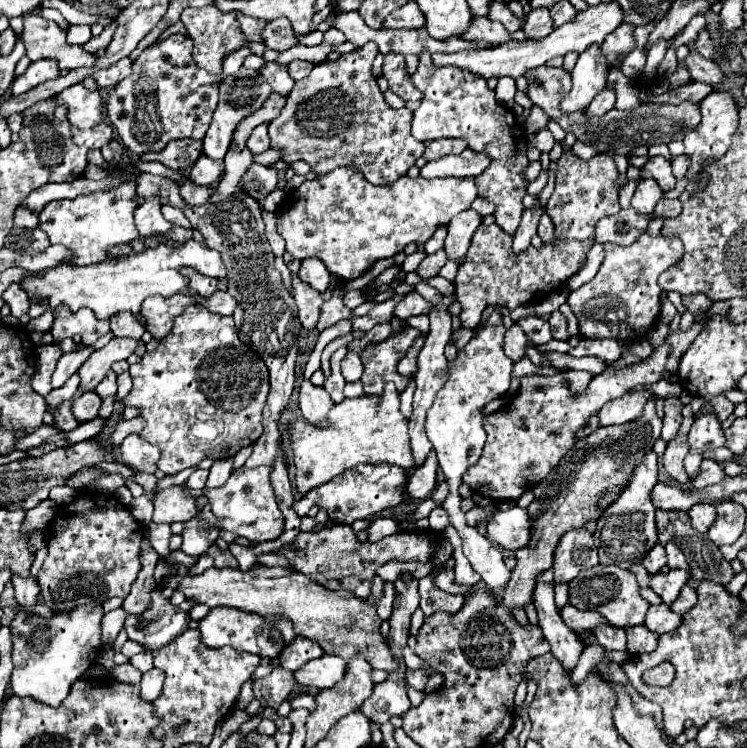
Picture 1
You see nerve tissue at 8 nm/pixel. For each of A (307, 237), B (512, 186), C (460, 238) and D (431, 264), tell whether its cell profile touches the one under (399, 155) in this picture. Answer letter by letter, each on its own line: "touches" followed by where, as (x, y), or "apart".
A: touches (363, 175)
B: touches (412, 134)
C: apart
D: apart

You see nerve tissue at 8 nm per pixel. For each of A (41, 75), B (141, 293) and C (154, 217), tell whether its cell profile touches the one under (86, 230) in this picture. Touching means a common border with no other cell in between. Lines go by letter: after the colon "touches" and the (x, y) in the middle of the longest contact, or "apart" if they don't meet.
A: apart
B: touches (90, 264)
C: touches (134, 222)

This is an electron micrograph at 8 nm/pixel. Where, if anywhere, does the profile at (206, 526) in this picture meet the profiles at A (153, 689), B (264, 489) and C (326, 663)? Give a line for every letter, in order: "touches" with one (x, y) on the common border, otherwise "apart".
A: apart
B: touches (214, 516)
C: apart

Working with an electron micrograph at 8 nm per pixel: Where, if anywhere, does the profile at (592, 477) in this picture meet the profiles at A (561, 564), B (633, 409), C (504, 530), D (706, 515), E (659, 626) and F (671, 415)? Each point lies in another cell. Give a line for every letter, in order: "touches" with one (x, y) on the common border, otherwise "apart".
A: touches (558, 542)
B: touches (630, 420)
C: touches (530, 532)
D: apart
E: apart
F: touches (661, 428)

